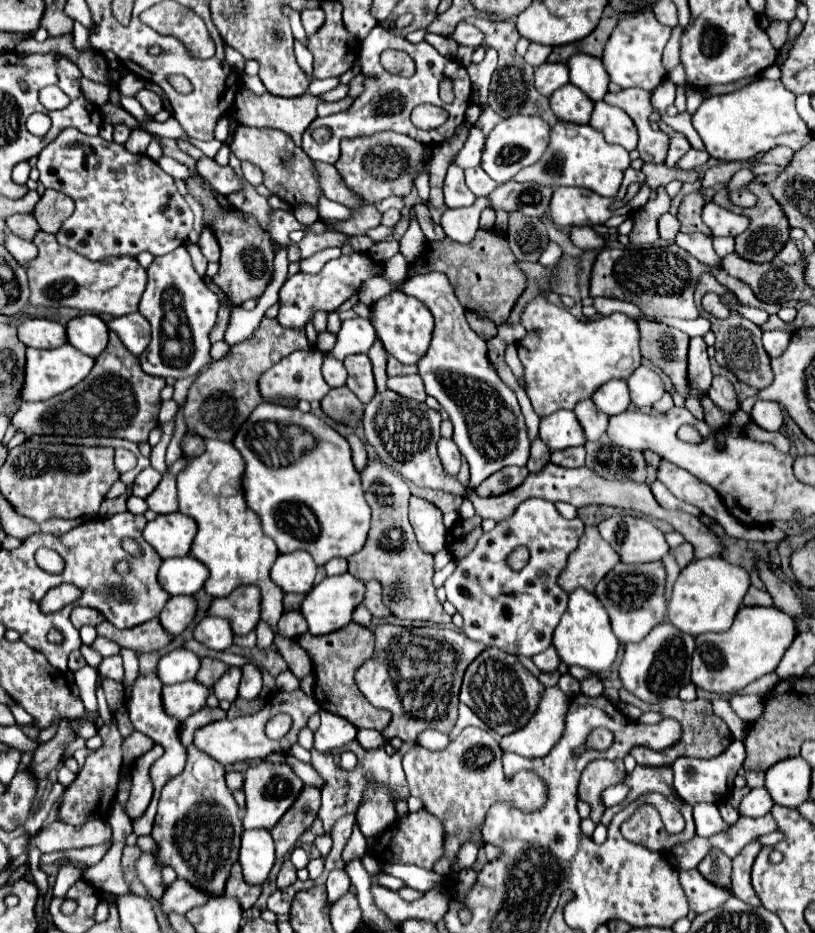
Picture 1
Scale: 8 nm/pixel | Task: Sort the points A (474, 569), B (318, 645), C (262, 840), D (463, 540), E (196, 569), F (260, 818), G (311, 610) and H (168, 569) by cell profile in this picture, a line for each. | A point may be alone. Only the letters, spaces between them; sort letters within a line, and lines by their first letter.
A
B
C
D
E H
F
G

